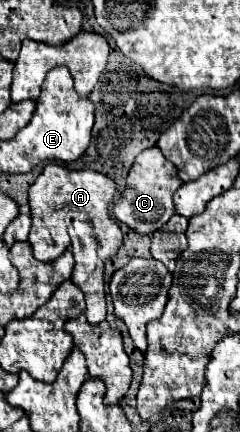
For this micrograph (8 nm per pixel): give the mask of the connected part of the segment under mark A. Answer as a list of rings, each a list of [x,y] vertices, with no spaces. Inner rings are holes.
[[[46,164],[36,182],[28,190],[30,194],[30,214],[32,228],[28,242],[32,244],[32,252],[36,260],[52,262],[64,250],[70,249],[71,238],[68,233],[68,218],[82,218],[94,224],[94,236],[100,240],[100,258],[108,260],[122,246],[124,234],[120,224],[110,214],[110,204],[114,202],[116,182],[102,172],[92,168],[84,170],[68,170],[60,164]],[[64,244],[64,246],[62,246]]]

